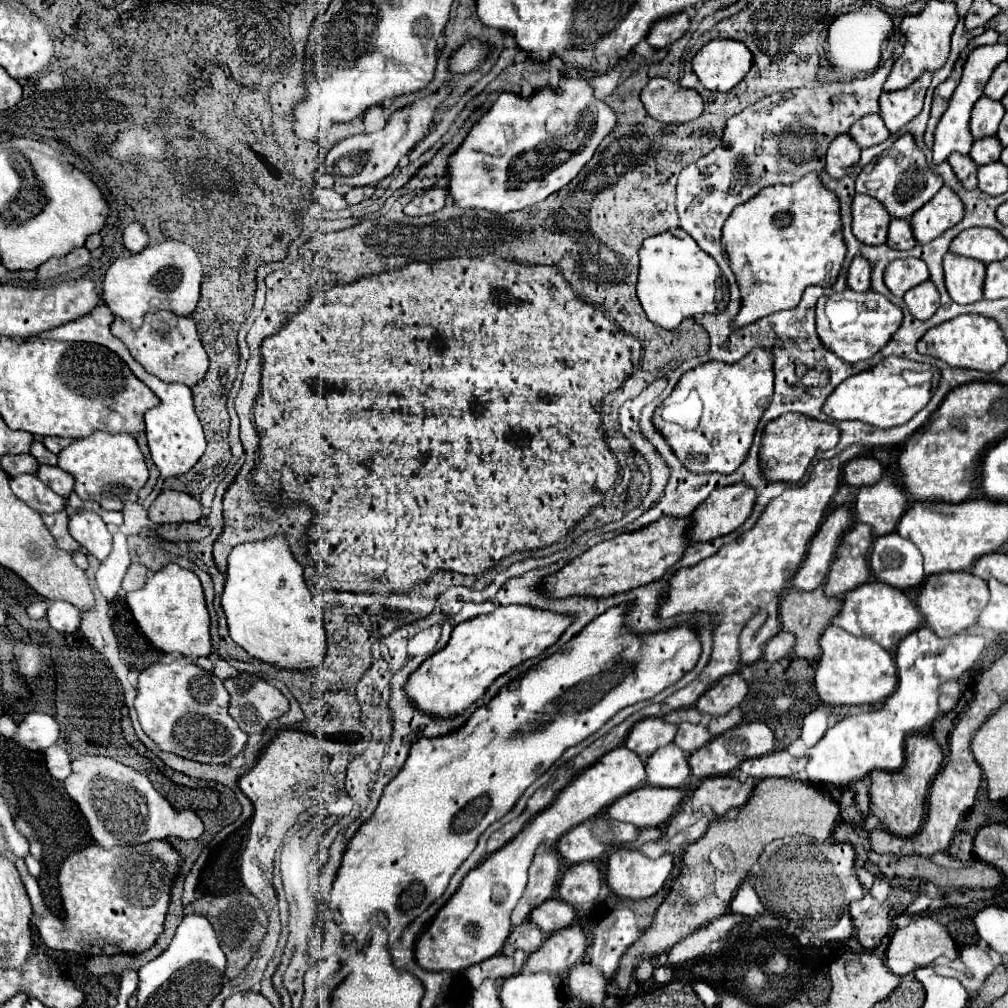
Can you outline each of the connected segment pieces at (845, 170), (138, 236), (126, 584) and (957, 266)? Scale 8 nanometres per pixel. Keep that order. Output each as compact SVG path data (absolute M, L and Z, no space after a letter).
M849 134L837 136L827 150L825 172L831 178L843 178L855 168L855 164L859 162L859 154L861 154L861 148L849 138Z
M135 220L135 222L131 222L131 224L125 226L125 230L123 230L123 244L125 244L125 248L127 248L131 254L141 252L141 250L149 244L147 232L145 232L145 228L143 228L141 222Z
M131 564L129 570L127 570L127 574L125 574L125 578L123 578L121 588L123 588L125 592L129 592L129 590L139 590L139 588L145 584L147 574L149 574L149 570L147 570L143 564Z
M945 254L943 258L945 286L957 304L973 304L983 298L985 264L965 256Z

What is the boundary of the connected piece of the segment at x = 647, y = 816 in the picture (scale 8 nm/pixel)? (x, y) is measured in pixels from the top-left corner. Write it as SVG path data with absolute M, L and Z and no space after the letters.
M641 786L629 792L629 796L621 796L621 800L613 802L607 814L613 820L633 824L637 830L659 828L671 818L681 798L683 794L679 788Z

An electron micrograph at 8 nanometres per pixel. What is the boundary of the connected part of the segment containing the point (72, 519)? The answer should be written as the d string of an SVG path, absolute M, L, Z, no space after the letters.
M75 512L69 516L69 534L95 558L105 560L111 552L111 532L95 512Z

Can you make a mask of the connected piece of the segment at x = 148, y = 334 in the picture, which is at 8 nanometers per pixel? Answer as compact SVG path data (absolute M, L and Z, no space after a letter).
M169 310L149 312L149 316L145 316L141 328L131 328L131 324L127 320L115 318L111 324L111 332L121 342L125 342L129 352L147 372L151 372L153 376L157 376L165 382L181 382L181 384L193 386L195 382L199 382L205 376L205 372L209 368L207 352L201 346L195 322L189 316L183 318Z

